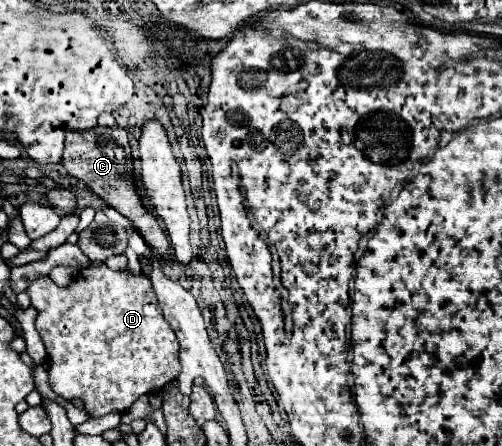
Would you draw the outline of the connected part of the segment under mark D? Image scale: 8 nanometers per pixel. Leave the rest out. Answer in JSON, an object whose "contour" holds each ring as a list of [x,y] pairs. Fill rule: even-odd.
{"contour":[[[105,264],[87,266],[69,286],[57,286],[49,276],[41,276],[25,290],[31,306],[37,310],[35,328],[47,348],[49,384],[65,400],[81,398],[91,418],[111,412],[127,412],[141,394],[161,390],[169,380],[179,376],[179,342],[173,328],[163,318],[157,296],[147,276],[133,276],[127,270],[115,272]]]}

